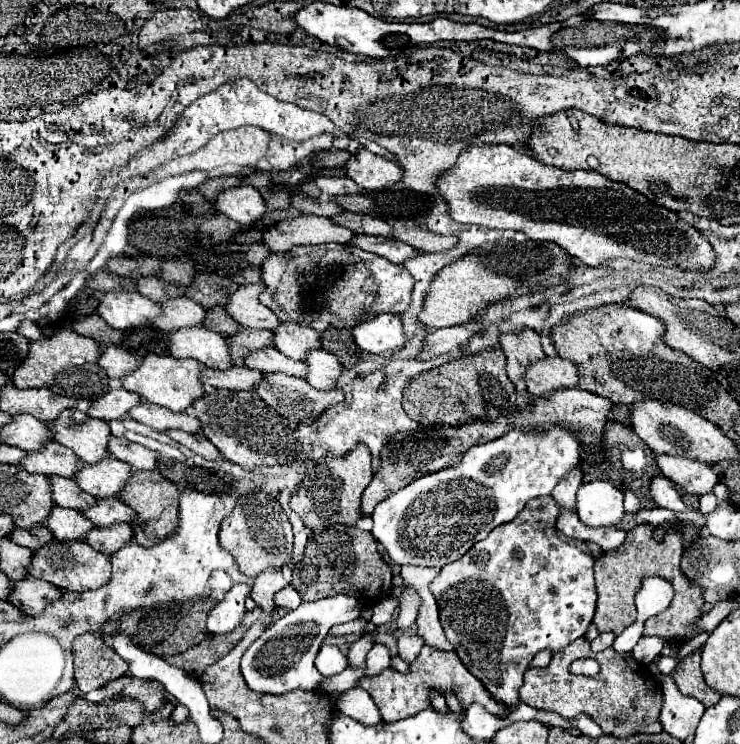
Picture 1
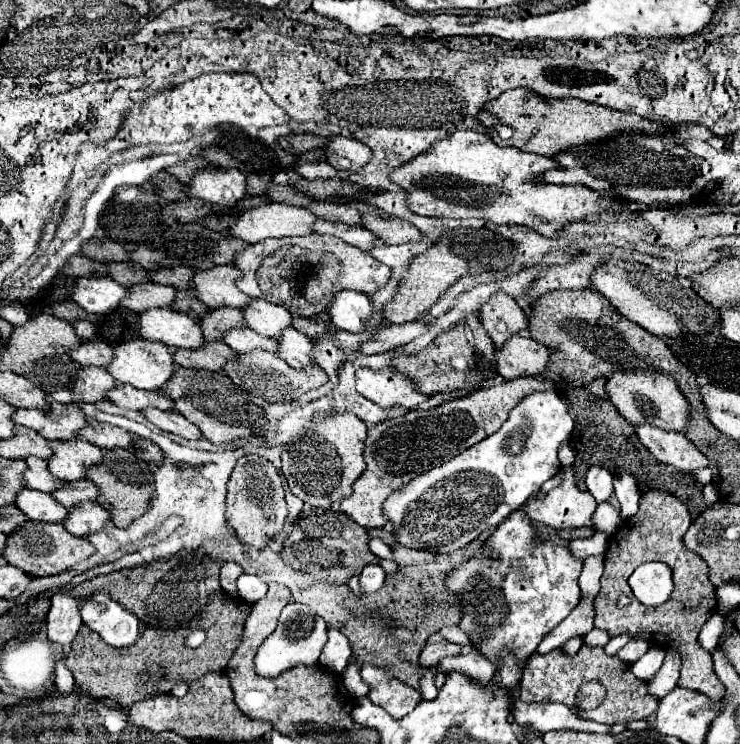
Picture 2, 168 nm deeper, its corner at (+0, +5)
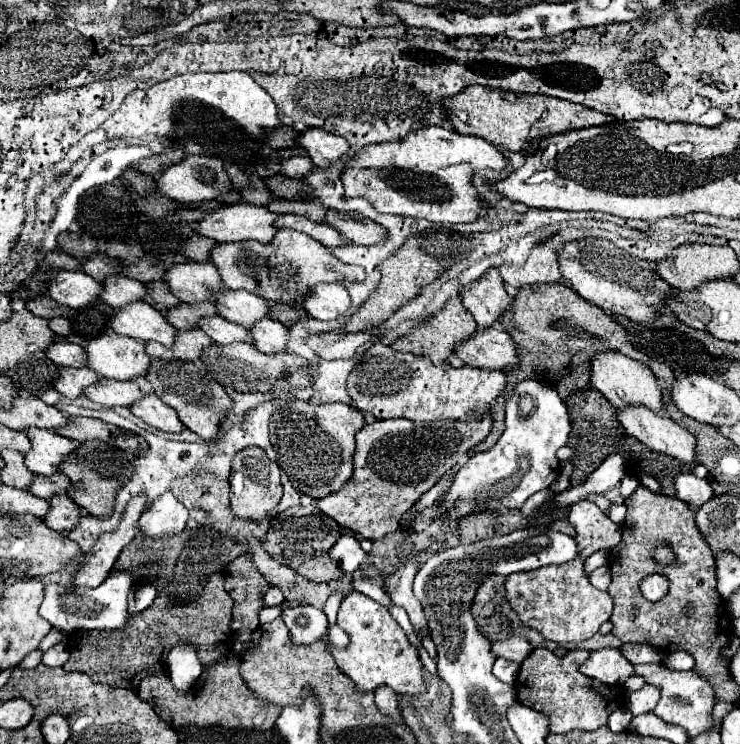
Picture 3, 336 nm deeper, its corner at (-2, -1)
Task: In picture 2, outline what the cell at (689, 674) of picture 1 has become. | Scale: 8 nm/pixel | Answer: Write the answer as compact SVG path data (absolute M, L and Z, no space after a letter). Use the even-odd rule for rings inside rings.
M646 493L640 499L640 509L634 517L626 519L616 535L610 537L610 547L606 551L604 575L600 579L600 593L596 595L596 619L594 625L598 629L608 631L612 637L620 633L630 633L632 637L640 637L646 641L656 641L660 649L676 649L682 655L682 669L678 685L686 689L694 689L698 693L708 695L712 701L720 701L724 697L724 685L714 673L712 655L700 647L698 633L702 625L712 617L716 609L716 589L708 579L708 567L700 557L684 547L684 533L688 531L692 519L676 497L668 493ZM646 561L662 561L674 573L674 591L670 599L660 607L642 607L628 585L628 577L634 569ZM628 595L630 605L618 607L618 597Z

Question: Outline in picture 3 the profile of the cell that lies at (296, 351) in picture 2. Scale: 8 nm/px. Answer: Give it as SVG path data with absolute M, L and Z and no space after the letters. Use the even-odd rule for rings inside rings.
M266 317L258 323L254 323L254 327L250 327L248 331L250 331L250 337L252 337L252 345L258 351L264 351L264 353L286 351L288 329L280 321Z

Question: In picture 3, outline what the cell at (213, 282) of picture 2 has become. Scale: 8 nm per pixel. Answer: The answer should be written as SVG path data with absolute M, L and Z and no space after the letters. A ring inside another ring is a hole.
M176 263L166 269L166 285L184 303L210 301L214 291L224 289L222 279L212 263Z

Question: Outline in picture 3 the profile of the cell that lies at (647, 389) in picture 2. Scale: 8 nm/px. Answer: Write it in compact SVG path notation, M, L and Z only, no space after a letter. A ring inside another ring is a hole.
M602 351L596 353L596 357L590 359L590 383L596 387L616 409L622 409L626 405L646 405L654 413L664 415L664 405L662 405L662 393L660 385L656 383L654 373L640 361L634 361L618 351Z

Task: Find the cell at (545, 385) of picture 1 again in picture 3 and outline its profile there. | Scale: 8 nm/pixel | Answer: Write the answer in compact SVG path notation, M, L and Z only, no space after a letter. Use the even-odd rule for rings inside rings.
M486 327L476 329L472 339L464 339L456 345L454 355L472 367L486 367L486 369L500 369L516 367L518 355L516 345L506 331L500 327Z

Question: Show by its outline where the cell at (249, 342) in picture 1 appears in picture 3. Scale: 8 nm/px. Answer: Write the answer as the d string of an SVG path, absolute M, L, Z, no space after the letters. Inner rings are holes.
M210 301L206 303L180 303L178 307L164 311L166 321L170 325L174 325L176 329L196 329L198 319L206 317L206 315L216 315L216 309Z

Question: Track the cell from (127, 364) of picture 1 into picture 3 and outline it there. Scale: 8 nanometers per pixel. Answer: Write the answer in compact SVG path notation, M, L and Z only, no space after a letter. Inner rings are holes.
M54 341L54 345L48 347L46 357L50 357L50 361L54 361L56 365L66 365L66 367L86 367L88 365L88 357L84 349L68 341Z

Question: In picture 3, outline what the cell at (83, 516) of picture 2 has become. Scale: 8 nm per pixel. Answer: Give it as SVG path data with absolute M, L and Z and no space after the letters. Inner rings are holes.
M58 495L58 499L50 499L48 503L50 503L50 511L42 519L46 527L62 533L78 523L80 507L68 495Z

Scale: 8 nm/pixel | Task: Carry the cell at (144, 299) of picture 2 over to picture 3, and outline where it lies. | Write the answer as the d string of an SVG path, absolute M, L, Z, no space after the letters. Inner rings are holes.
M114 275L114 277L106 277L102 281L102 295L98 295L102 301L106 301L110 307L122 307L126 303L132 301L140 301L146 295L146 287L130 277L122 277L122 275Z

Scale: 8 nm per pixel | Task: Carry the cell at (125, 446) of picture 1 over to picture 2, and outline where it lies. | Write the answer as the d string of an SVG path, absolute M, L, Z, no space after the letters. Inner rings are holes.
M90 421L88 427L84 427L80 431L80 437L98 445L100 449L118 449L118 447L134 449L134 437L130 433L126 433L124 429L114 427L110 423Z

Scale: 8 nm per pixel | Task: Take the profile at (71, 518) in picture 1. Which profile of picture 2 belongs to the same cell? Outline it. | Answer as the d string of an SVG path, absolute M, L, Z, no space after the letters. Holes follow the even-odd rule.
M22 489L16 499L16 507L22 509L30 519L44 521L44 523L64 523L68 517L68 509L56 503L56 499L48 493Z

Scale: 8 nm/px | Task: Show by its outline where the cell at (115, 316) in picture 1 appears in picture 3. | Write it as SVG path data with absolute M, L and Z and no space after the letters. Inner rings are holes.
M58 271L48 285L48 295L68 307L80 309L98 299L102 285L84 271Z

